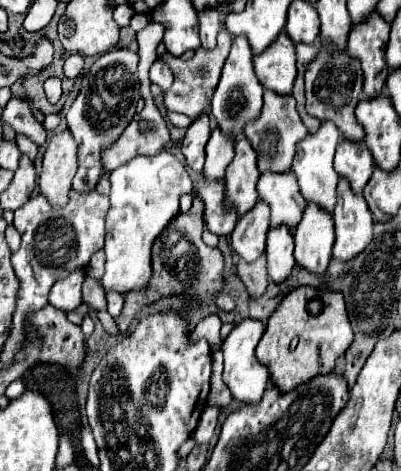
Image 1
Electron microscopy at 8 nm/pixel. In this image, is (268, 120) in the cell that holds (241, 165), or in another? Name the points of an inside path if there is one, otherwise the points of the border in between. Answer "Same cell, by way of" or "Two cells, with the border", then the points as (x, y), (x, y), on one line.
Two cells, with the border (244, 136), (247, 139), (249, 139), (251, 145), (253, 146), (253, 149), (256, 151), (258, 170), (260, 171), (260, 174)

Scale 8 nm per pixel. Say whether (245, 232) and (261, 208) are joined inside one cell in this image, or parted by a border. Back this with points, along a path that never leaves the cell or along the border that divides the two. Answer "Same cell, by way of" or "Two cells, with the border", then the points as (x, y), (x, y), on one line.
Same cell, by way of (253, 228)

